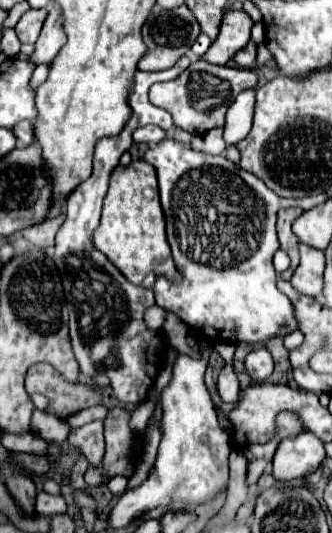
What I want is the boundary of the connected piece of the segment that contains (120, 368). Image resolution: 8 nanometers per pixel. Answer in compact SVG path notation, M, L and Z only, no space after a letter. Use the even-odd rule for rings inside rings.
M183 56L177 60L173 68L167 68L163 72L135 72L133 76L133 88L129 92L129 106L133 110L129 122L123 126L123 130L117 136L101 138L95 146L95 158L93 158L93 174L79 184L79 188L69 196L67 200L67 220L63 222L61 230L57 232L57 244L55 244L55 264L59 268L65 296L67 296L67 310L69 310L69 330L71 330L71 344L73 354L81 368L81 380L91 382L93 376L107 376L111 380L113 396L125 404L125 406L139 406L147 400L149 388L153 388L153 382L161 370L161 364L167 360L167 340L159 330L147 328L143 316L145 310L155 306L153 290L147 288L135 288L131 282L125 280L125 276L99 252L93 244L93 232L99 226L101 218L101 202L107 194L109 176L113 168L119 164L119 158L123 152L129 150L133 144L131 132L139 126L157 124L163 130L173 128L173 118L169 112L159 110L153 106L147 98L149 86L155 82L165 82L177 78L191 60Z

